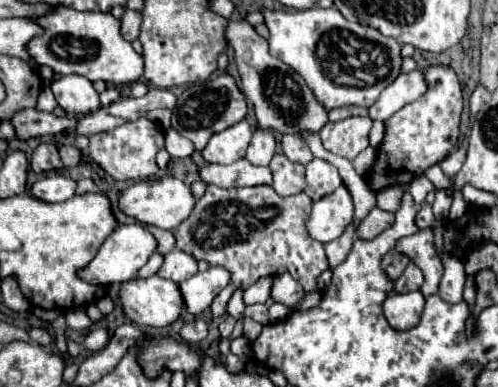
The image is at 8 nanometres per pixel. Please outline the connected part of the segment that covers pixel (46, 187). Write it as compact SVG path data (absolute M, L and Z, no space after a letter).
M47 175L41 177L33 187L31 187L31 195L35 199L41 199L45 203L59 203L59 201L67 201L69 197L75 195L75 187L77 183L69 177L63 175Z

